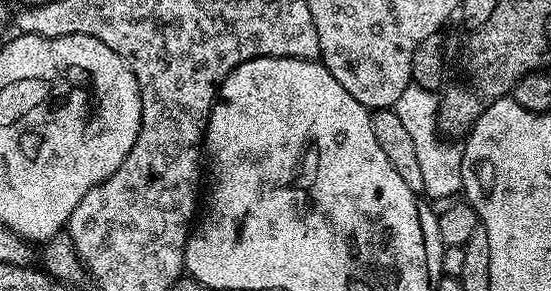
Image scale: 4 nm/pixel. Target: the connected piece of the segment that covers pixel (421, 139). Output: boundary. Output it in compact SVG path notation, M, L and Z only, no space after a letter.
M411 82L404 90L404 94L400 94L400 98L396 98L392 111L398 115L401 124L407 128L409 136L412 137L416 149L416 159L420 162L420 171L424 177L422 192L431 201L442 200L441 202L446 202L462 192L463 145L461 143L453 144L450 141L453 139L444 138L438 126L439 103L439 93L424 90L424 86Z

